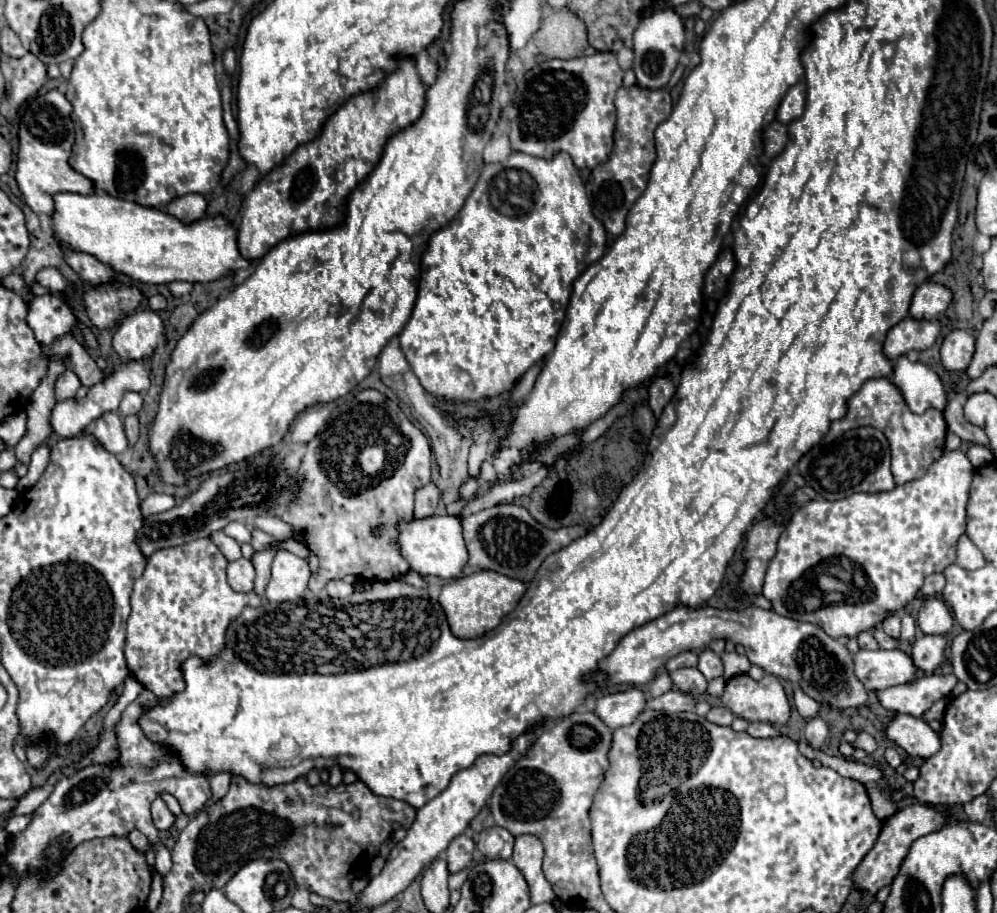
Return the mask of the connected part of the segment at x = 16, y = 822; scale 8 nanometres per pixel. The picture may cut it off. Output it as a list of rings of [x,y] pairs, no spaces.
[[[20,815],[20,817],[12,817],[8,823],[6,823],[6,831],[8,833],[12,833],[12,835],[16,835],[16,833],[20,833],[22,829],[26,829],[26,825],[30,823],[30,815],[26,817],[26,815]]]

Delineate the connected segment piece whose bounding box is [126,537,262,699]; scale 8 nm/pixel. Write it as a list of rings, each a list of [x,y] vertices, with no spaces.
[[[196,539],[178,547],[168,547],[156,551],[146,565],[144,575],[134,583],[134,591],[130,597],[132,613],[128,619],[128,637],[126,637],[126,661],[130,673],[156,697],[168,699],[170,695],[184,689],[184,679],[180,665],[186,657],[198,655],[208,659],[210,655],[218,655],[224,649],[224,633],[228,623],[240,615],[246,605],[260,607],[260,595],[252,593],[236,593],[226,581],[228,561],[220,549],[212,543],[212,539]]]

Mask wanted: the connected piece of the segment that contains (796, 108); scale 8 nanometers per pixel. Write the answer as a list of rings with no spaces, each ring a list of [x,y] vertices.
[[[794,85],[792,89],[788,89],[786,97],[780,103],[780,109],[776,113],[776,119],[780,123],[790,123],[794,119],[798,119],[804,111],[804,101],[806,101],[806,93],[800,85]]]

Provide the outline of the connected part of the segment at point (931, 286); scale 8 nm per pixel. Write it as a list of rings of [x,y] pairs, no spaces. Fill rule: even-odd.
[[[932,281],[922,283],[912,297],[910,317],[918,319],[918,321],[920,319],[930,321],[930,319],[942,315],[946,311],[946,307],[950,305],[950,301],[952,301],[952,293],[946,287],[932,283]]]

